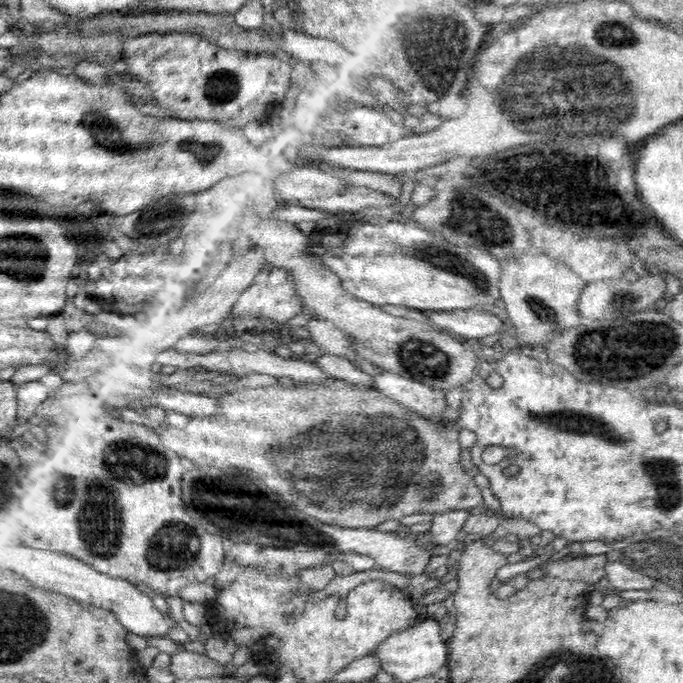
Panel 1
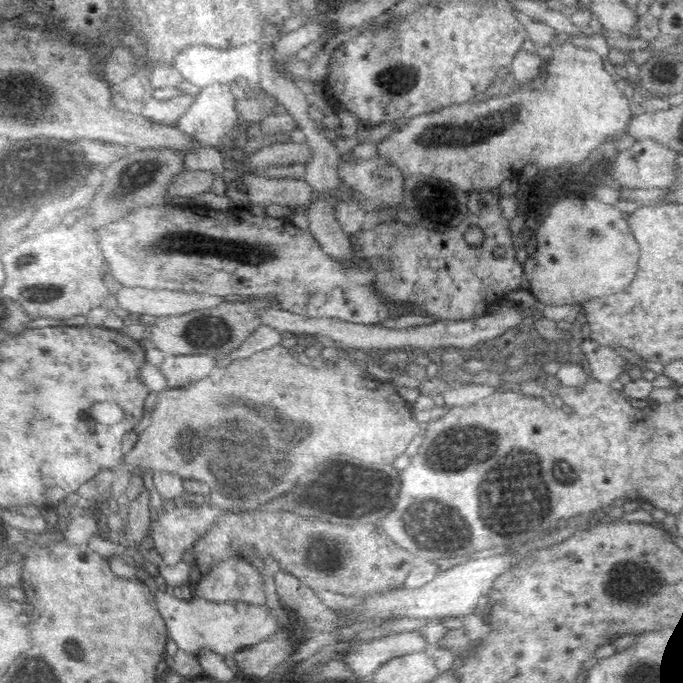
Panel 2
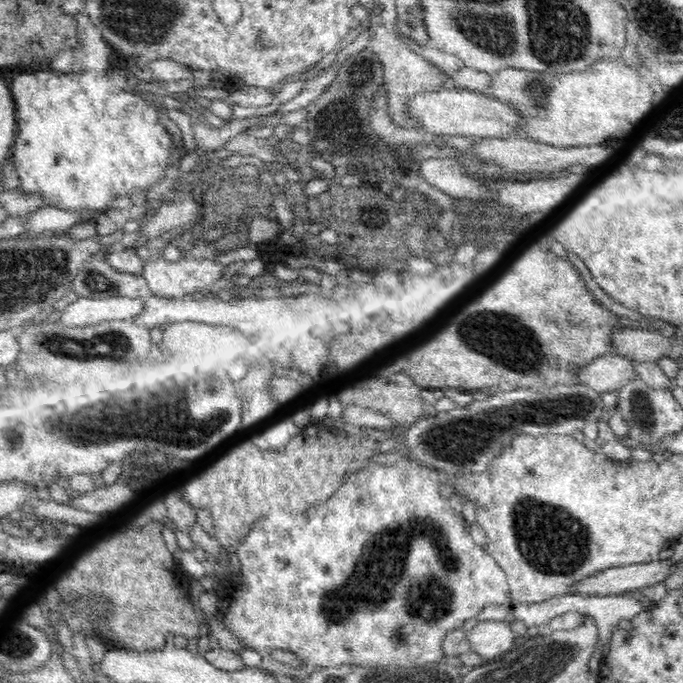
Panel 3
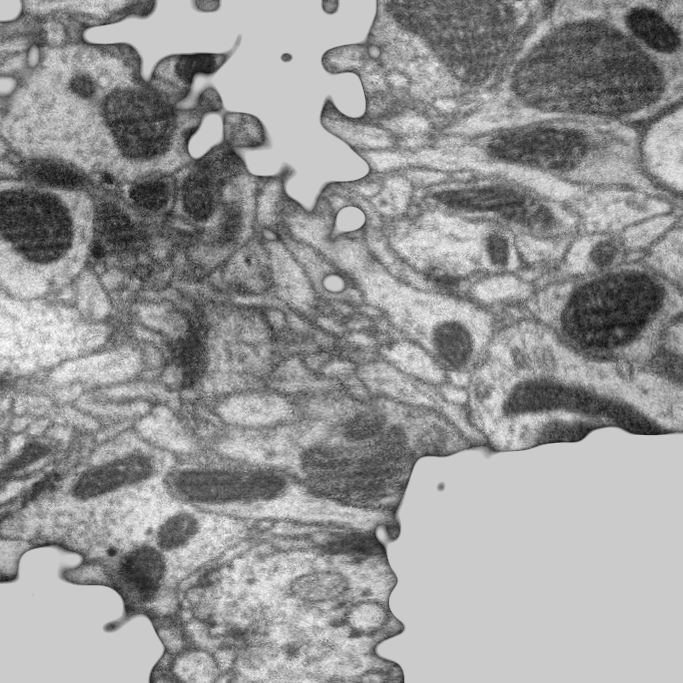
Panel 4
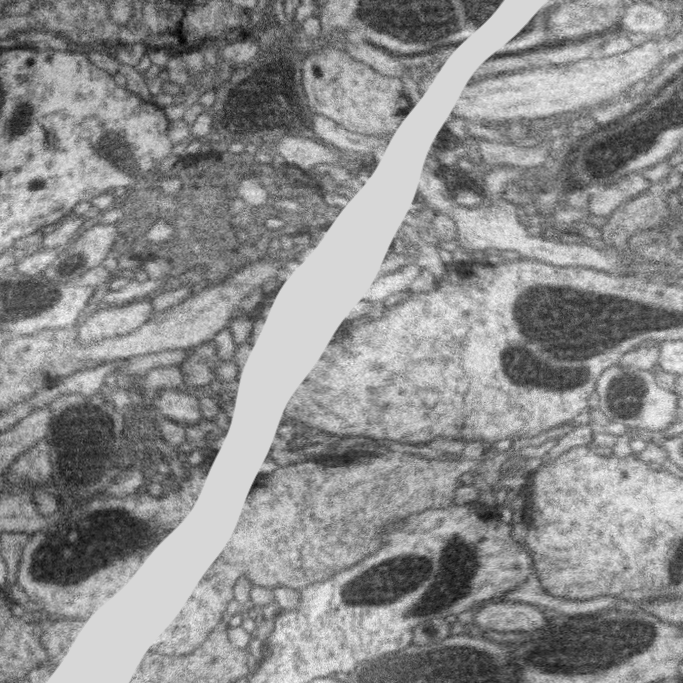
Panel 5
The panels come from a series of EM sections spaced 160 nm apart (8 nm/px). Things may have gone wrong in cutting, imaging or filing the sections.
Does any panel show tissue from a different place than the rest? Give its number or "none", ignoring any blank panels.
none

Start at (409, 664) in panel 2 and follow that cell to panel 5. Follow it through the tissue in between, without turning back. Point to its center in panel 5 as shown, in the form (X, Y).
(499, 616)

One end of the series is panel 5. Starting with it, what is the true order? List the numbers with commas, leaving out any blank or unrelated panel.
5, 3, 4, 1, 2

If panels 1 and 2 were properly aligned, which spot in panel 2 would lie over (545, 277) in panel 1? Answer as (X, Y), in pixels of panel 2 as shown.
(51, 255)

